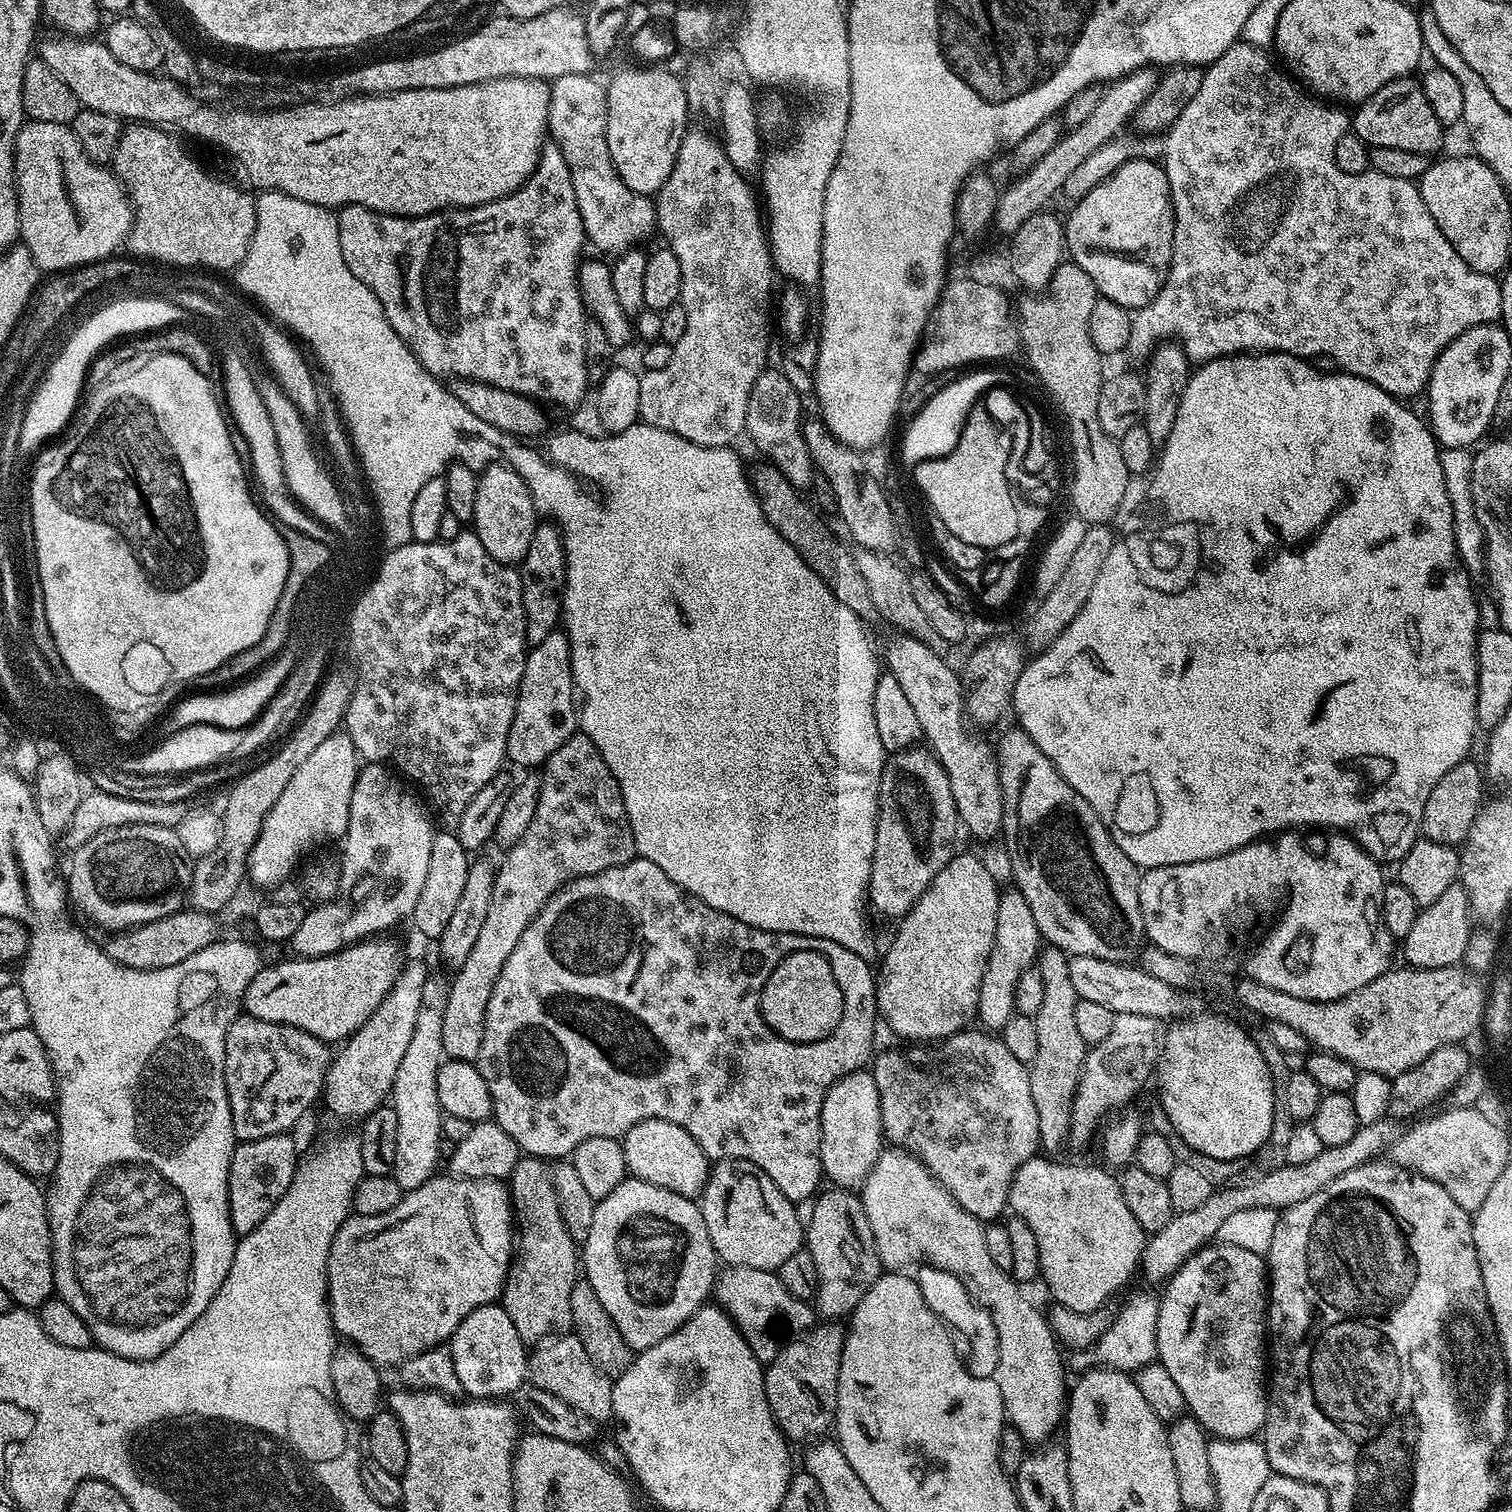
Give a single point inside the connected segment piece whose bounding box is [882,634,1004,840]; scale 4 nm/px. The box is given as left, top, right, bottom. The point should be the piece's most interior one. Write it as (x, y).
(936, 691)

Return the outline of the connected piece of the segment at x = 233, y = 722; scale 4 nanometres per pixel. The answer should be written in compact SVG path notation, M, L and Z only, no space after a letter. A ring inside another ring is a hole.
M284 652L279 653L276 658L278 659L276 672L272 672L270 678L268 678L268 674L266 674L266 680L264 680L264 678L258 680L252 688L240 682L221 692L195 692L196 694L184 699L178 706L173 708L166 722L168 728L166 730L169 733L175 733L180 729L194 726L214 726L230 730L240 730L244 728L244 725L246 725L246 727L251 725L263 709L267 707L269 701L276 695L276 693L272 691L272 688L270 688L270 690L264 690L264 686L274 684L274 686L281 687L290 673L299 664L297 658L292 658Z

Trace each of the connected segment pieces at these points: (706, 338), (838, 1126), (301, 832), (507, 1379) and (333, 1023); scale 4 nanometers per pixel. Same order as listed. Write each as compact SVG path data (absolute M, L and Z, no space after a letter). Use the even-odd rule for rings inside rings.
M693 130L685 131L684 137L682 138L682 146L678 150L678 158L674 162L674 170L670 170L670 178L666 178L666 182L659 190L658 195L655 197L654 203L656 206L656 227L658 229L659 235L664 235L663 243L670 249L674 254L674 258L678 258L678 266L682 266L682 290L680 291L679 303L686 310L686 334L682 334L682 338L678 338L678 342L672 345L673 353L670 355L670 362L667 363L666 368L662 370L654 370L653 372L645 371L643 375L640 376L640 389L638 390L638 406L640 407L640 420L643 423L649 424L650 426L658 426L662 430L670 430L674 434L678 434L682 438L686 438L690 442L694 442L698 446L706 446L707 448L727 448L729 446L735 445L736 439L739 436L743 437L745 435L744 423L746 422L746 406L750 402L750 394L754 388L754 382L760 377L761 372L765 371L766 365L764 364L768 360L768 311L773 311L774 308L774 294L772 298L772 276L774 277L774 261L772 259L772 250L770 243L766 235L766 224L762 219L762 212L756 209L756 198L758 202L758 196L752 193L752 188L748 185L750 182L749 177L740 173L738 170L731 165L729 158L727 158L724 152L724 146L721 141L711 136L708 132L692 132Z
M859 1070L847 1073L841 1080L834 1082L822 1102L822 1118L820 1119L820 1161L824 1167L823 1175L828 1176L833 1185L849 1190L863 1189L870 1170L874 1170L874 1162L878 1160L886 1147L884 1127L882 1126L882 1102L878 1098L878 1086L874 1082L871 1071Z
M348 735L326 738L326 742L294 770L294 778L286 782L286 790L282 790L274 802L270 814L266 814L260 837L248 855L247 879L256 884L278 885L293 875L300 851L308 852L327 840L339 841L348 828L350 794L354 790L357 771L356 747Z
M503 1303L478 1306L458 1326L450 1341L454 1371L462 1382L464 1396L474 1400L504 1400L512 1398L528 1380L529 1349L518 1334ZM525 1348L525 1349L524 1349Z
M388 938L361 940L360 943L351 944L341 952L329 956L291 958L292 960L284 960L281 964L272 964L269 968L268 965L261 967L260 972L254 974L250 986L246 986L243 1011L262 1022L294 1026L325 1042L347 1040L368 1021L374 1010L378 1010L382 998L386 998L386 994L394 986L401 968L406 963L406 956L400 953L399 946L392 940L384 939Z

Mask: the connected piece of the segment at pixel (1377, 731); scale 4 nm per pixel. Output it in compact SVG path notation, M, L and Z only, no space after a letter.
M1285 352L1237 354L1217 360L1205 360L1197 368L1200 369L1197 372L1195 369L1188 377L1188 385L1178 406L1178 418L1174 418L1174 430L1170 430L1170 438L1166 438L1158 452L1154 475L1151 477L1152 485L1148 488L1148 517L1133 532L1117 539L1106 562L1102 562L1102 571L1094 581L1090 598L1086 598L1086 606L1078 610L1078 618L1074 618L1074 622L1070 622L1070 626L1066 626L1066 630L1062 630L1062 634L1054 638L1051 646L1037 651L1033 655L1036 657L1033 660L1031 657L1025 663L1012 691L1011 711L1014 716L1016 712L1015 723L1026 734L1030 734L1030 738L1034 738L1038 750L1042 750L1042 754L1046 754L1046 758L1054 762L1058 774L1062 774L1062 778L1066 778L1066 782L1070 782L1070 786L1074 786L1074 790L1078 790L1078 794L1082 794L1082 798L1086 798L1086 802L1094 806L1122 854L1126 854L1126 858L1130 858L1130 862L1134 862L1141 870L1218 858L1247 844L1254 844L1269 834L1276 834L1281 830L1304 830L1309 826L1316 830L1335 830L1350 834L1364 852L1377 862L1399 862L1418 838L1422 810L1426 806L1426 798L1430 798L1430 790L1438 786L1438 778L1442 778L1446 770L1469 759L1472 739L1478 735L1476 638L1482 631L1481 605L1476 604L1476 596L1472 593L1473 577L1460 559L1460 551L1454 538L1454 510L1450 506L1450 494L1446 494L1446 478L1442 478L1441 445L1437 444L1431 427L1423 419L1420 421L1404 405L1407 403L1403 399L1392 396L1374 382L1363 380L1361 376L1349 376L1343 370L1336 373L1320 372L1302 356Z

